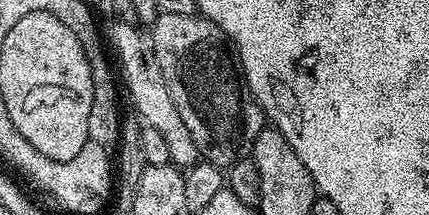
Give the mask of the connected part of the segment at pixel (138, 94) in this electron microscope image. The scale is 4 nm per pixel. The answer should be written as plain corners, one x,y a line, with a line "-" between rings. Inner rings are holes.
114,22
113,43
117,46
117,59
121,62
119,75
125,78
125,91
133,102
132,110
144,126
163,133
163,142
171,152
170,163
175,167
188,169
198,162
199,152
195,145
195,137
191,137
191,129
187,129
183,117
179,117
179,109
175,109
175,101
171,101
171,89
167,89
167,81
163,81
163,73
159,70
159,61
155,61
153,44
148,38
140,35
138,28
123,22

